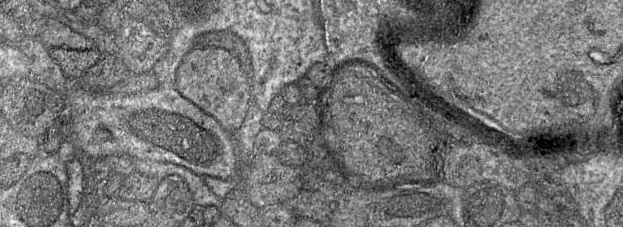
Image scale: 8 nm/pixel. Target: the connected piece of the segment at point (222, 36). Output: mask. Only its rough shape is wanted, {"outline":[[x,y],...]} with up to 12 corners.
{"outline":[[229,31],[197,37],[197,46],[221,47],[235,55],[252,89],[250,53]]}

